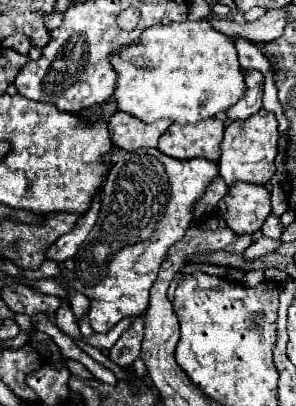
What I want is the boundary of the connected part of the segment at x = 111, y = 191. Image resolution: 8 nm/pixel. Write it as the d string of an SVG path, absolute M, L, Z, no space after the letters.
M155 147L139 151L119 151L111 171L103 183L101 211L95 227L79 245L75 255L75 281L69 285L89 297L89 325L95 333L107 333L115 323L129 315L141 315L149 305L149 291L157 279L159 267L173 243L183 239L185 231L195 223L195 205L205 195L207 187L219 175L219 163L211 159L171 159Z

